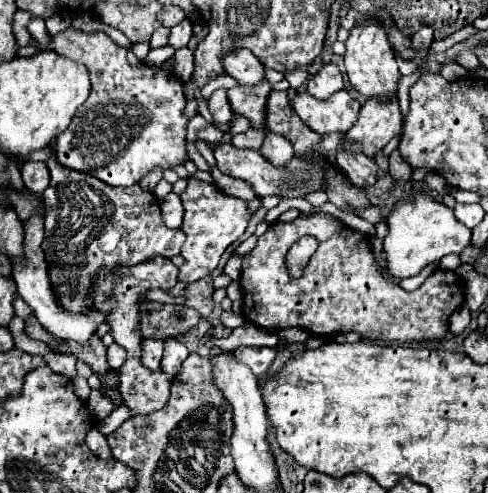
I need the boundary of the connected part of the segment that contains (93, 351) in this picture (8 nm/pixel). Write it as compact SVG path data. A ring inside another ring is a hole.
M97 334L91 336L91 344L71 344L71 340L63 340L61 346L51 346L49 344L49 350L57 352L57 354L73 354L73 356L77 356L77 360L85 362L97 376L103 376L103 372L113 370L105 360L107 348L103 346L103 342L101 342L101 338Z

